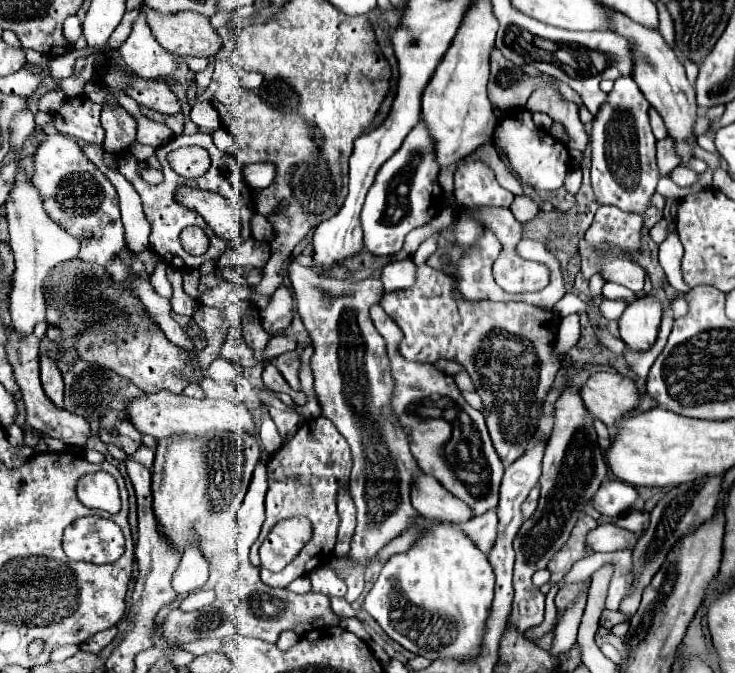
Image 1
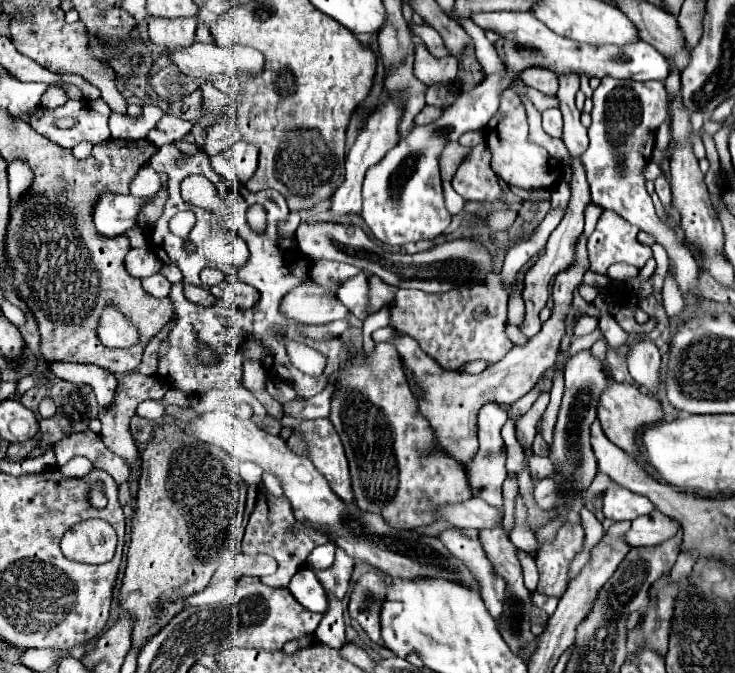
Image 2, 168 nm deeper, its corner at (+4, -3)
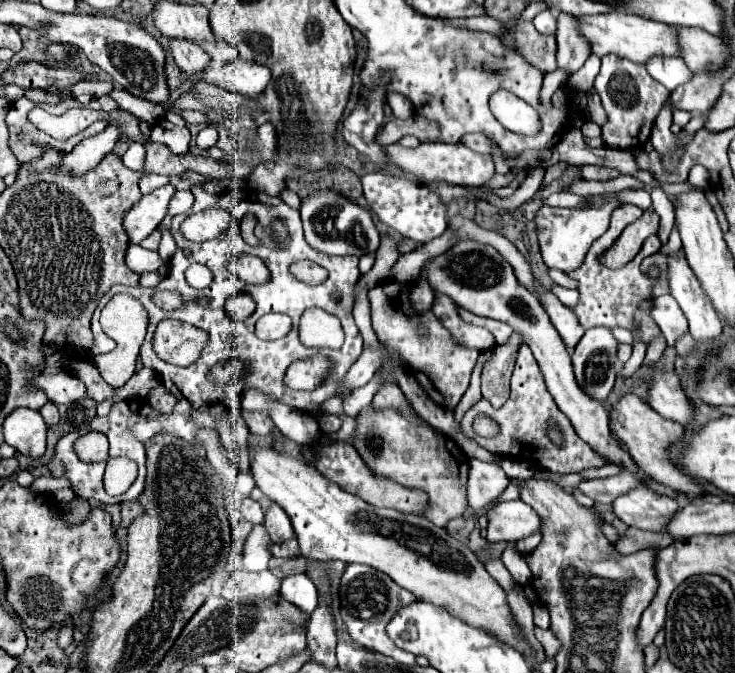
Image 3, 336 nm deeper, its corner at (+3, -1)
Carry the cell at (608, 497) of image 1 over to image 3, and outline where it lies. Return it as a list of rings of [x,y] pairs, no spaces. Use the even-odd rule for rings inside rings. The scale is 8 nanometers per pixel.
[[[639,486],[613,502],[617,518],[623,520],[627,526],[661,534],[663,526],[667,526],[667,518],[671,518],[671,514],[675,514],[675,510],[679,508],[681,504],[677,500],[665,498],[645,486]]]

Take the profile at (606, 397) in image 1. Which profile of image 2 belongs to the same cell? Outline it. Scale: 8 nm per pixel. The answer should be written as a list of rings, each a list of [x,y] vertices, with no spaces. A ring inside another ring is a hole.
[[[612,382],[606,388],[606,392],[600,396],[598,420],[600,420],[602,430],[604,430],[604,434],[606,434],[606,438],[610,442],[614,442],[618,448],[622,448],[628,454],[636,454],[638,452],[638,448],[634,444],[636,432],[642,426],[648,426],[652,422],[662,420],[662,408],[660,408],[660,404],[652,396],[642,394],[636,386],[626,384],[626,382]]]

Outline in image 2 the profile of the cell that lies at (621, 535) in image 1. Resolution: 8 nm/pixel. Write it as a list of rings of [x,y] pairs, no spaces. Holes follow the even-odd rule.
[[[654,510],[650,514],[638,516],[632,522],[632,528],[624,534],[624,542],[632,548],[660,544],[662,540],[668,540],[670,536],[674,536],[678,528],[680,528],[680,522],[666,518],[660,510]]]

